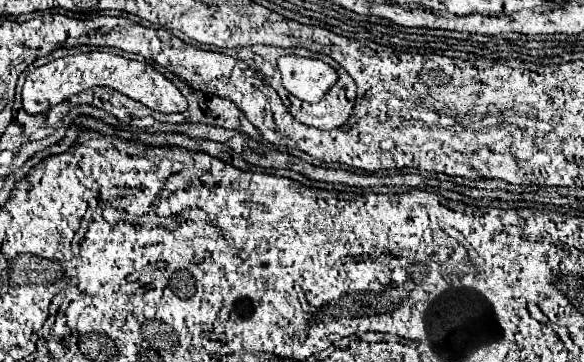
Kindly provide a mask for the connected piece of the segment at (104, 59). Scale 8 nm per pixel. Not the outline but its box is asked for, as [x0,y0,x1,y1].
[23,51,187,115]

